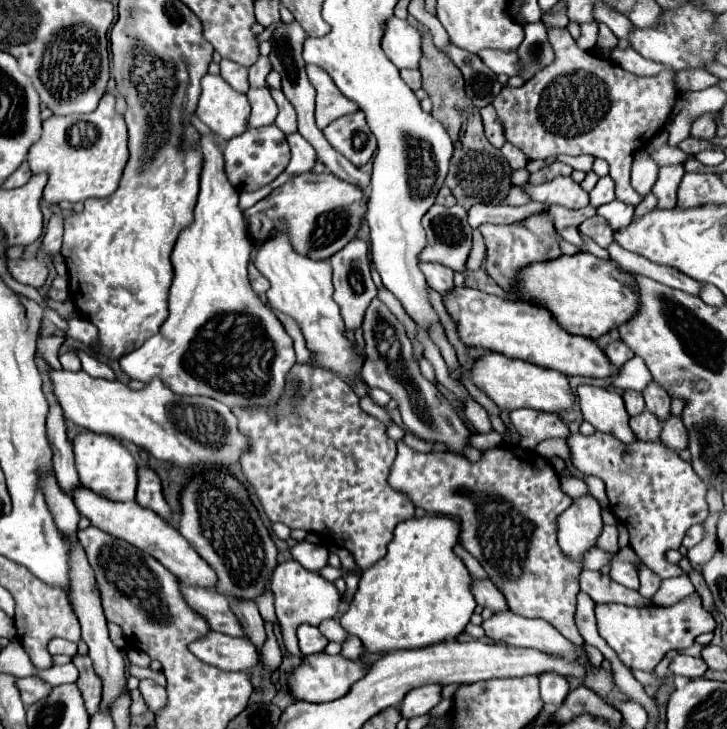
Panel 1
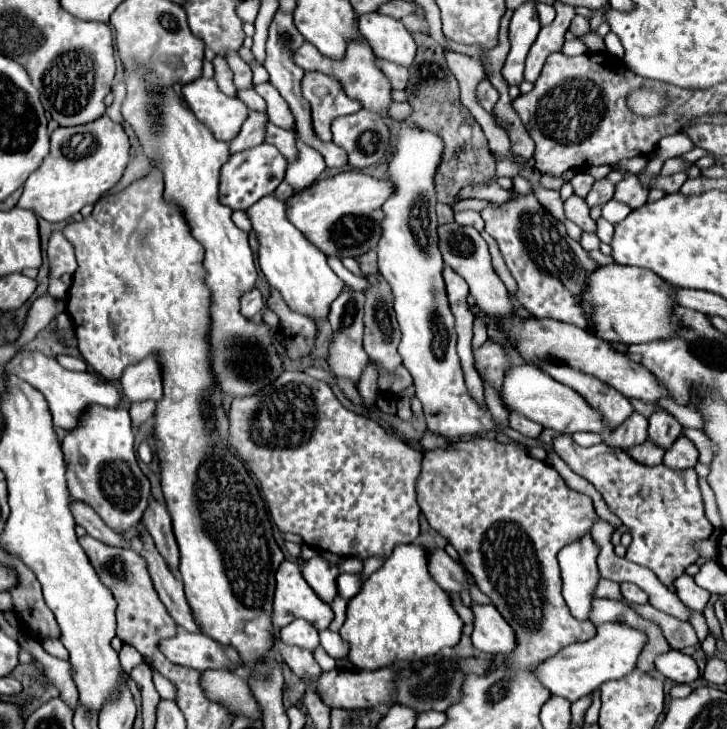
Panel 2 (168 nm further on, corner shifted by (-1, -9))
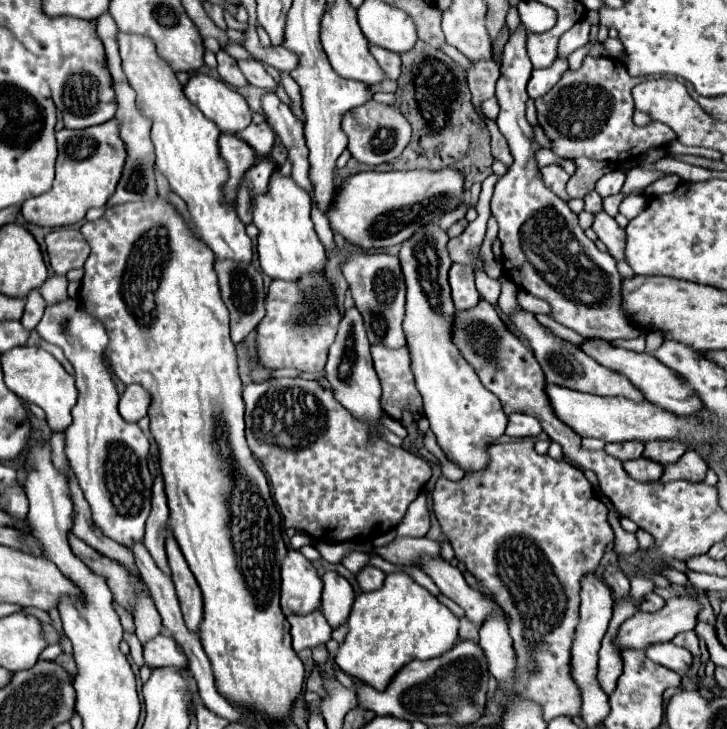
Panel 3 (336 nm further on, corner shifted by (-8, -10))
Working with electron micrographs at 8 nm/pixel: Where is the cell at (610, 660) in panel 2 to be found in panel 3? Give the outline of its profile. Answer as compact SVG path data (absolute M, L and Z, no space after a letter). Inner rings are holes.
M676 596L676 598L670 598L666 602L666 606L658 612L638 612L636 616L628 618L622 626L620 626L620 632L616 636L616 644L618 644L618 652L624 650L624 648L648 648L652 644L658 644L658 642L666 642L666 640L672 640L676 634L680 632L688 632L688 630L694 630L694 624L696 624L696 618L700 614L702 606L696 598L692 596Z

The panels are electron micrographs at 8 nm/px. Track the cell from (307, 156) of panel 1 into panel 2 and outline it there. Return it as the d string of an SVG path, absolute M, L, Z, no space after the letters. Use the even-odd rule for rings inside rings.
M267 123L265 141L271 143L271 145L275 145L289 163L297 161L297 153L299 151L297 151L297 139L295 139L293 131L285 131L281 127L275 127L273 123Z

